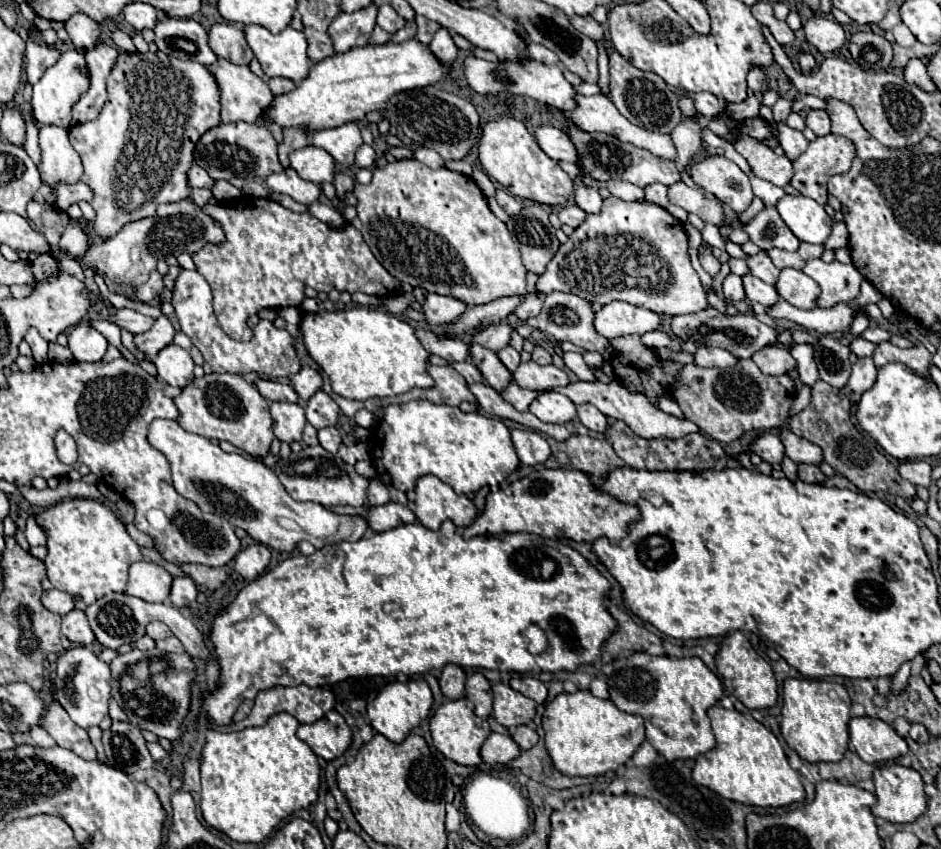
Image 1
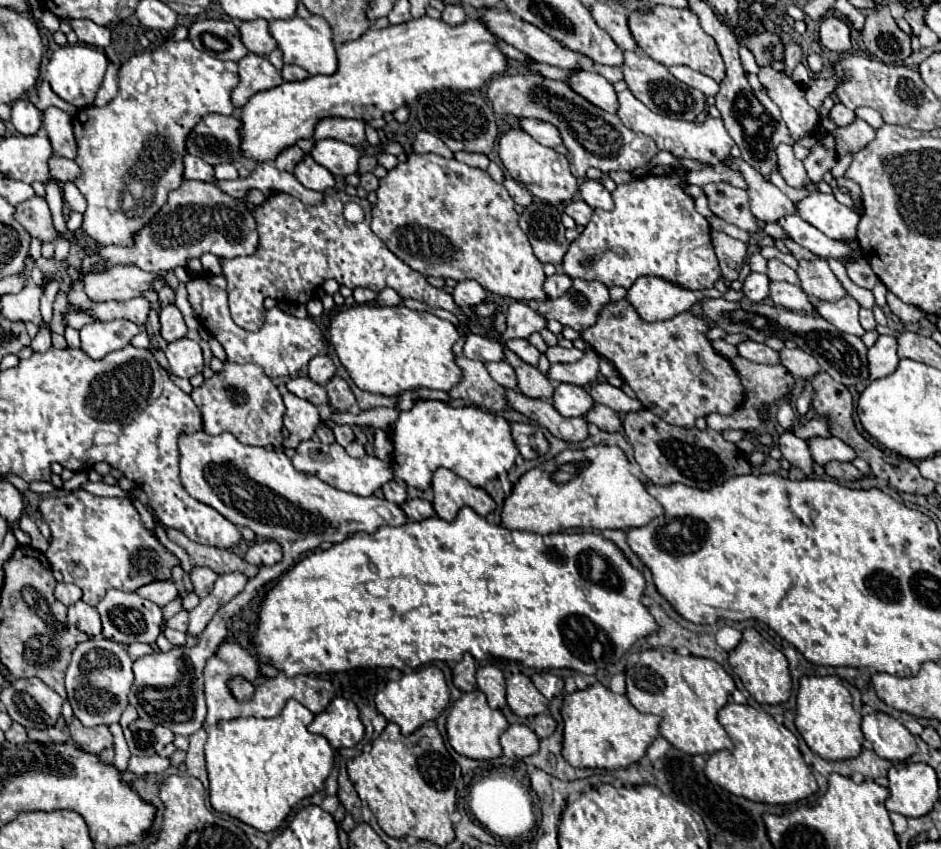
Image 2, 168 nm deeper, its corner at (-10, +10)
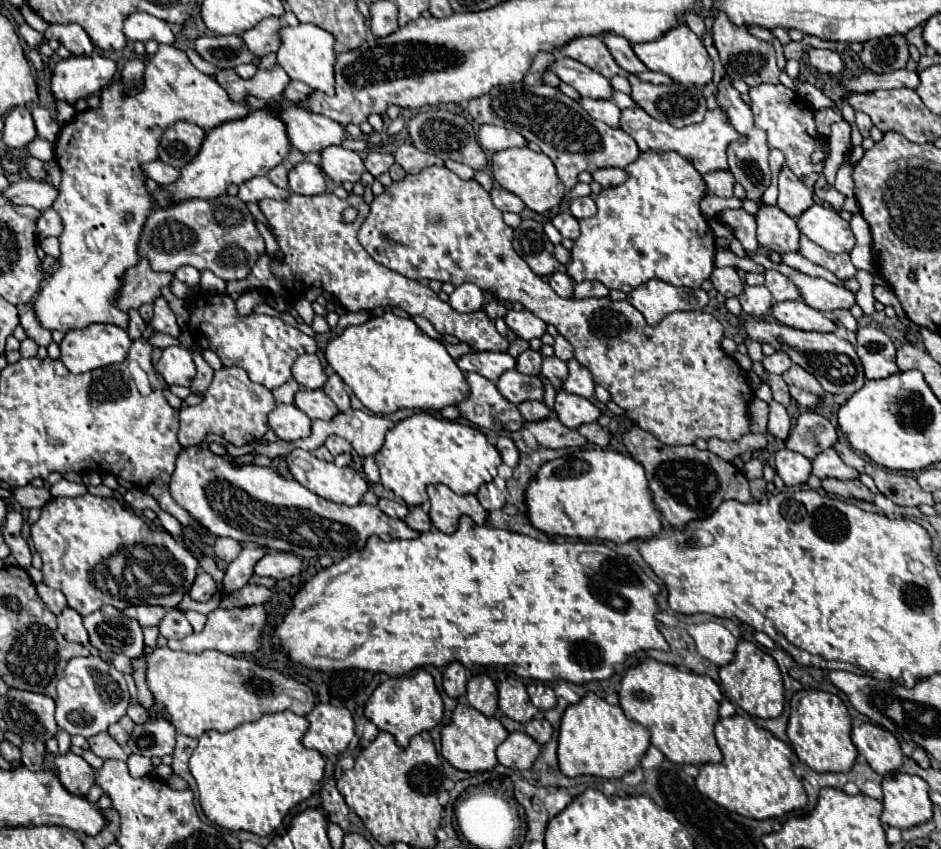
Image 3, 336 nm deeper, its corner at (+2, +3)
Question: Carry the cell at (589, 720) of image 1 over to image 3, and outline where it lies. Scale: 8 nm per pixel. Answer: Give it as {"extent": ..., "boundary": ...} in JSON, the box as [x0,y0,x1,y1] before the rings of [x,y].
{"extent":[558,692,650,778],"boundary":[[[588,692],[578,704],[570,704],[564,710],[558,734],[558,766],[560,772],[570,778],[582,774],[622,778],[640,764],[648,746],[650,732],[646,726],[628,720],[620,706],[612,706],[594,692]]]}

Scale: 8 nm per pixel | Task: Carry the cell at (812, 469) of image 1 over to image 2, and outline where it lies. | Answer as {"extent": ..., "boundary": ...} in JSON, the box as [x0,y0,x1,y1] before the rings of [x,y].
{"extent":[824,463,862,481],"boundary":[[[828,463],[828,467],[824,469],[826,469],[826,475],[838,481],[856,481],[862,477],[862,473],[852,463]]]}

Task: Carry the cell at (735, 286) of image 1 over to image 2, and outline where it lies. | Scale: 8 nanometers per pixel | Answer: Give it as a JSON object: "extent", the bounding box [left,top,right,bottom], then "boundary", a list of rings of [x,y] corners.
{"extent":[744,273,770,303],"boundary":[[[750,273],[744,281],[744,295],[752,303],[760,303],[770,295],[770,279],[764,273]]]}

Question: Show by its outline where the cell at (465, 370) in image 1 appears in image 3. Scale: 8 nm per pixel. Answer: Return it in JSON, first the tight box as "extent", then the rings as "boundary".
{"extent":[496,370,542,404],"boundary":[[[516,370],[504,372],[498,378],[496,388],[506,400],[514,404],[520,404],[524,400],[542,400],[542,382],[538,376],[524,376]]]}

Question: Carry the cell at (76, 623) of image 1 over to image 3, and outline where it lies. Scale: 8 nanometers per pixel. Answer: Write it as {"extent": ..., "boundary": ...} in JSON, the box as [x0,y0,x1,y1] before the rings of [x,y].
{"extent":[58,608,90,648],"boundary":[[[64,608],[62,614],[58,616],[58,630],[60,634],[70,640],[70,642],[78,642],[86,648],[90,648],[90,642],[88,642],[88,632],[84,630],[84,624],[82,624],[82,616],[72,610],[72,608]]]}

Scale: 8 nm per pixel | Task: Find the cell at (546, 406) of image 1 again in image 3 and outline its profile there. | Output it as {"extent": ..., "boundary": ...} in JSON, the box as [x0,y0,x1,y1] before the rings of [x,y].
{"extent":[554,392,600,428],"boundary":[[[558,392],[554,414],[566,428],[578,428],[580,424],[594,422],[600,416],[600,408],[592,404],[588,398],[568,394],[568,392]]]}

